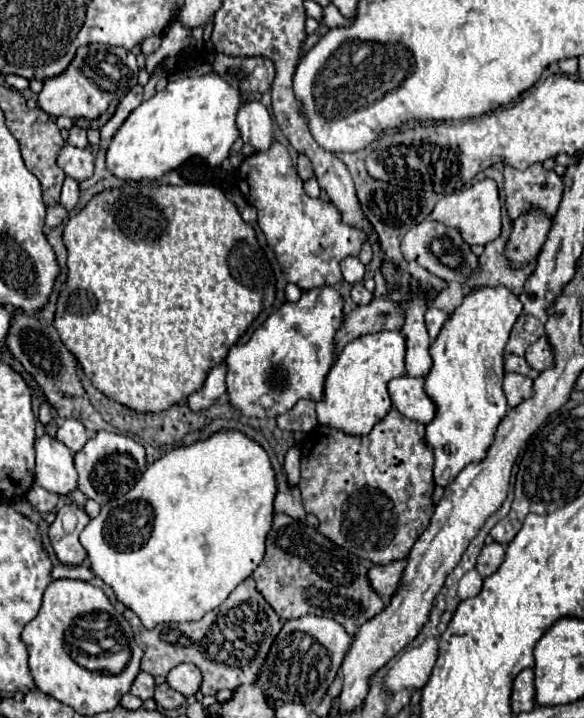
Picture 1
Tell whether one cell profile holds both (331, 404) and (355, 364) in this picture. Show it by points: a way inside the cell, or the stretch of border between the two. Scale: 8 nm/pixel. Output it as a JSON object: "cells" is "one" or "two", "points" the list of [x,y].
{"cells":"one","points":[[330,400],[345,396]]}

